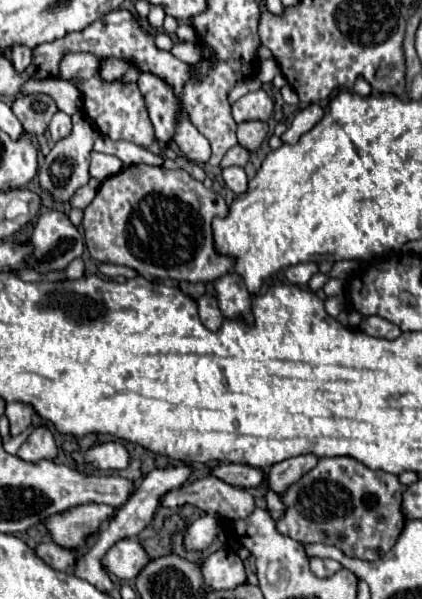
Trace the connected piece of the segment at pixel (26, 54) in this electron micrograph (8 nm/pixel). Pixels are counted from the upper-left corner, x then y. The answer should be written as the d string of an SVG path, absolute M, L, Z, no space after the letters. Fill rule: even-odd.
M15 45L11 49L11 61L13 61L17 71L23 71L29 65L29 61L31 61L31 49L23 47L23 45Z

